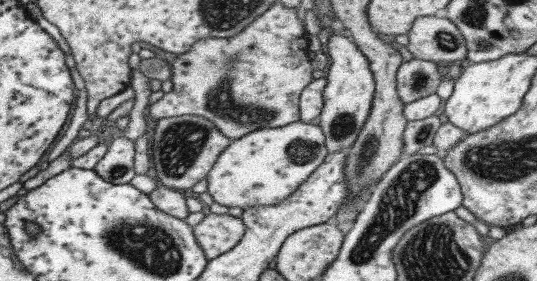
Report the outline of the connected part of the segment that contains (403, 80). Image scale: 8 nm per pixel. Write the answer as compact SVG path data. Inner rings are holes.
M411 59L402 61L395 74L395 89L403 103L418 100L435 92L443 73L431 61Z

